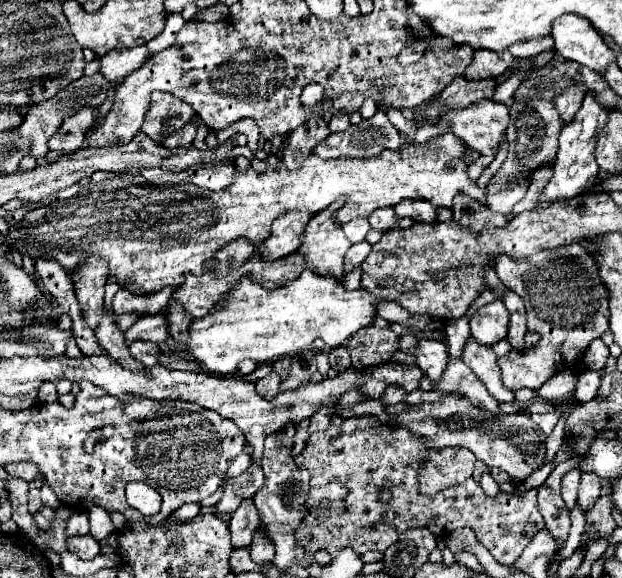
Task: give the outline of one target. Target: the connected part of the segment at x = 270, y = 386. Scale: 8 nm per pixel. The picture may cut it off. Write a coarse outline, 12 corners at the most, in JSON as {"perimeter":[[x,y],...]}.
{"perimeter":[[276,372],[256,382],[256,392],[271,401],[280,390]]}

